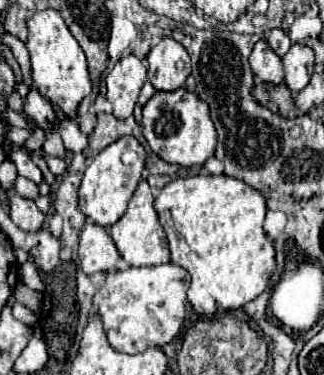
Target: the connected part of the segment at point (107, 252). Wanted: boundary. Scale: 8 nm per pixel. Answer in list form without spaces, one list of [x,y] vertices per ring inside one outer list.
[[[85,224],[79,240],[81,270],[91,276],[95,272],[109,272],[119,262],[119,252],[107,230],[97,224]]]

